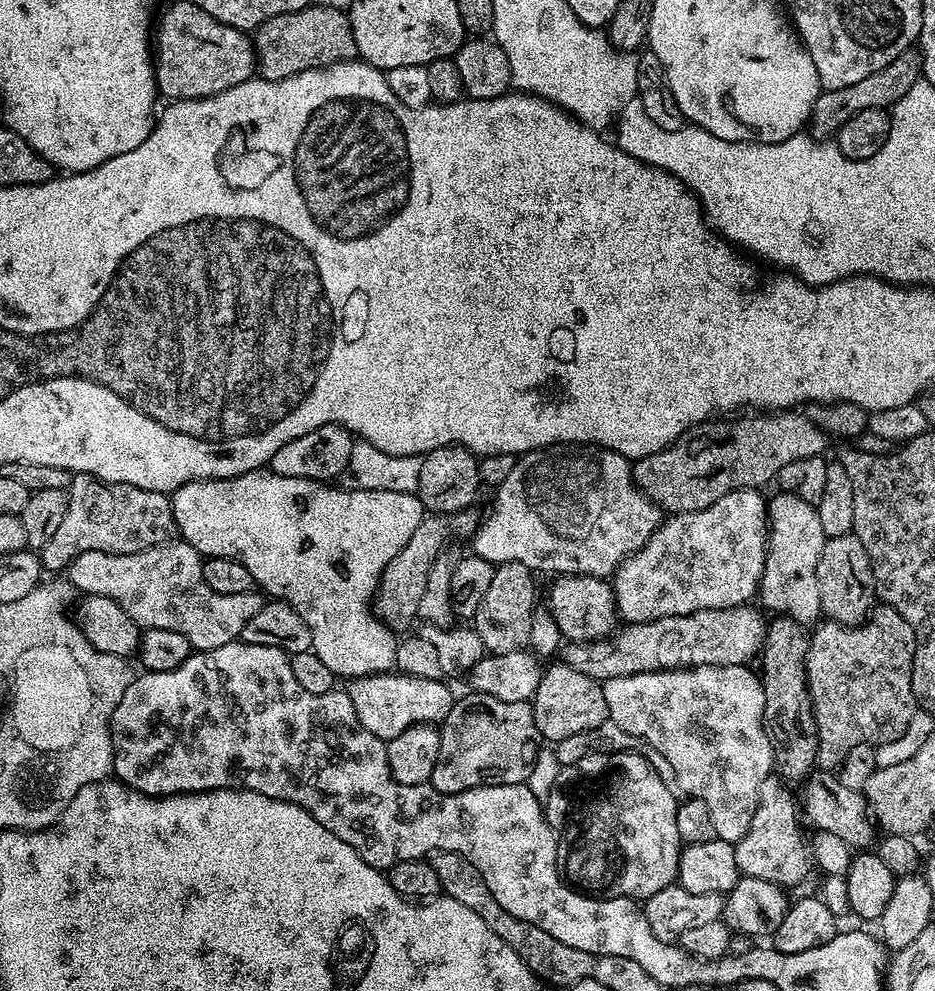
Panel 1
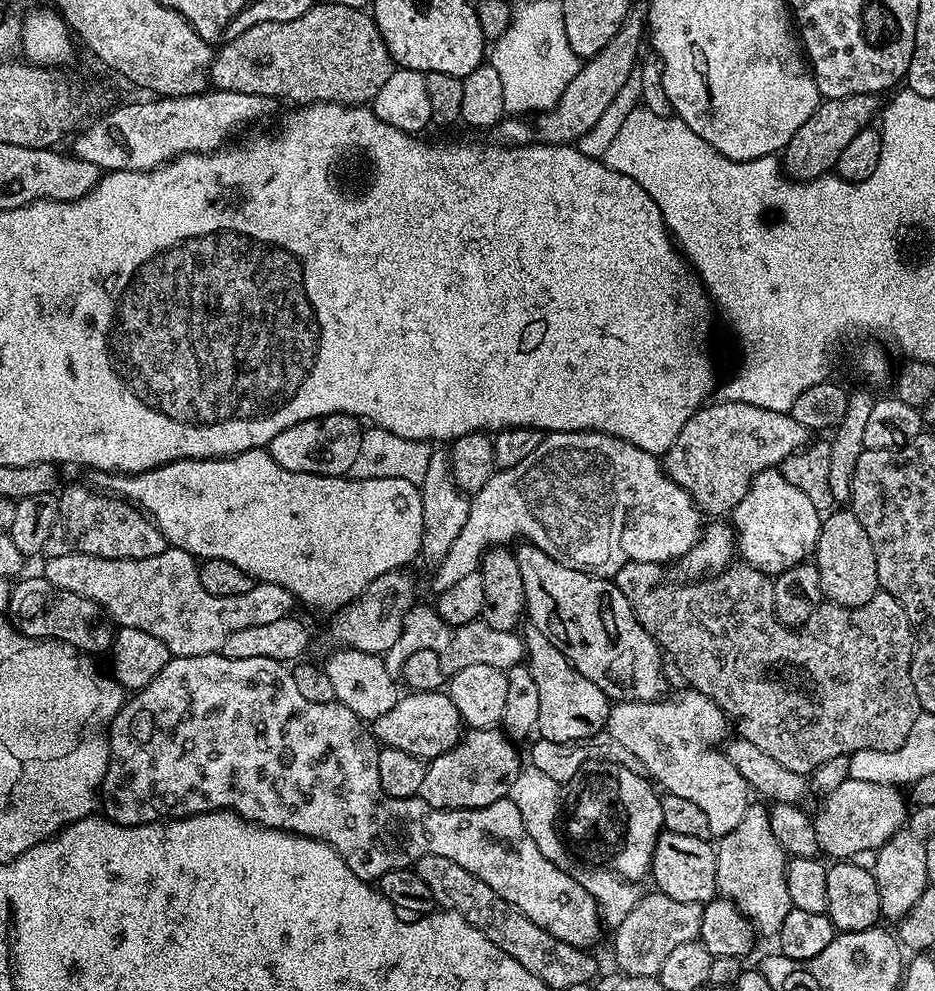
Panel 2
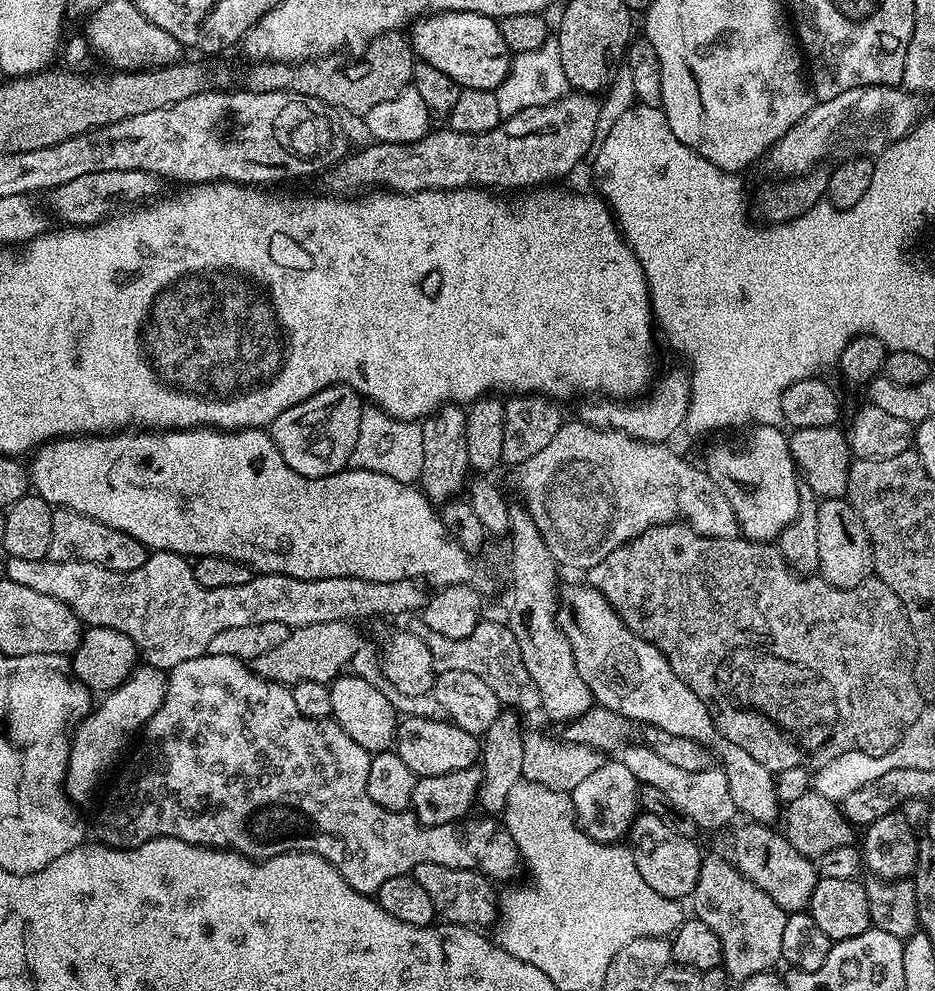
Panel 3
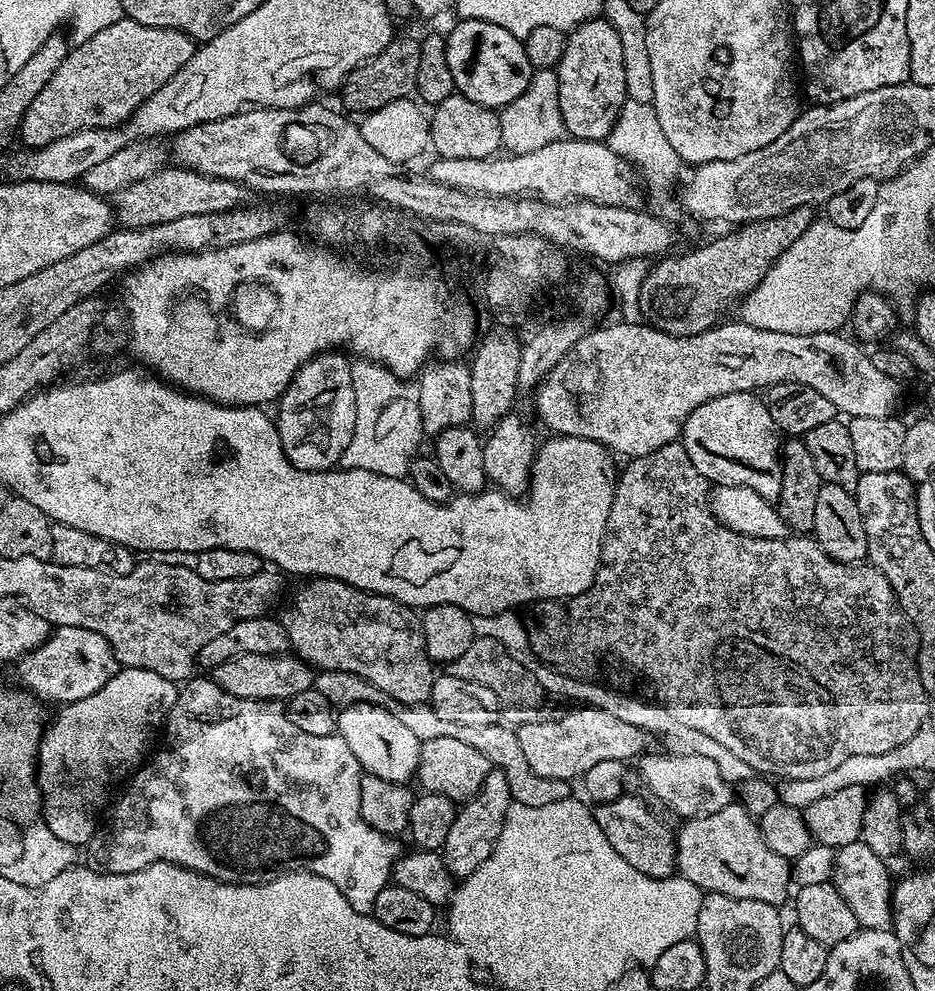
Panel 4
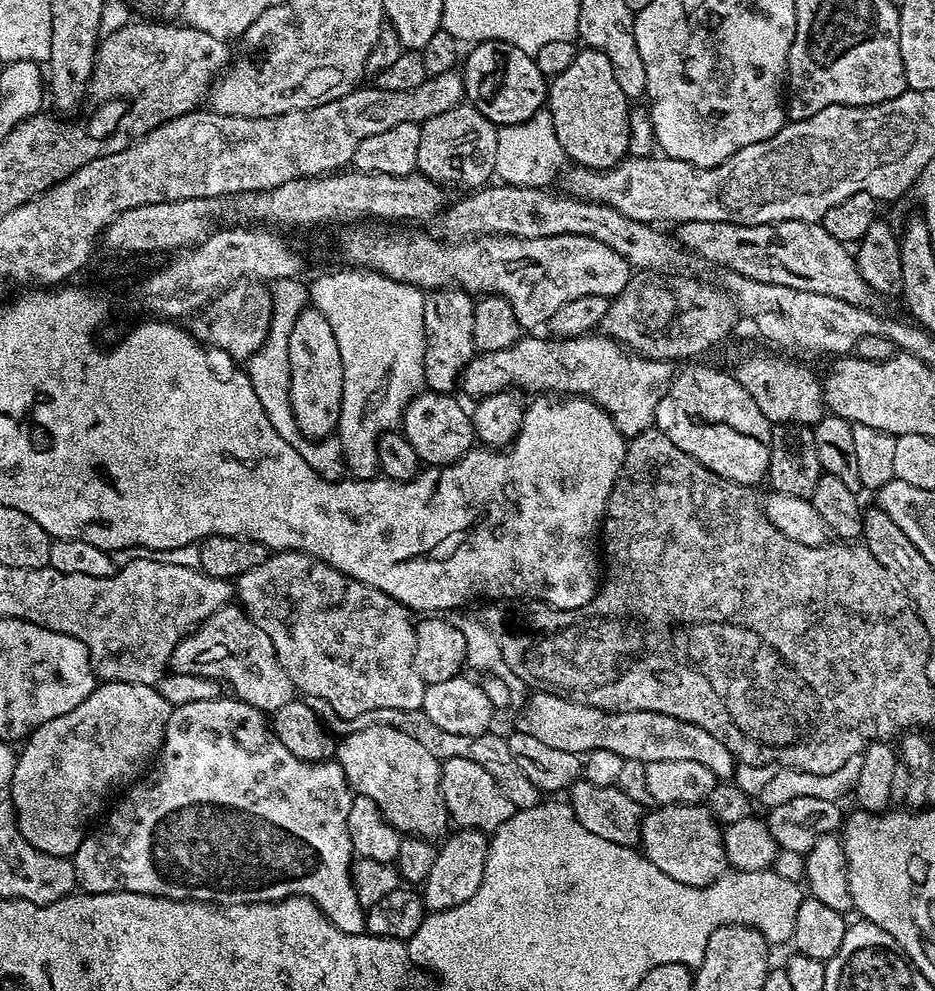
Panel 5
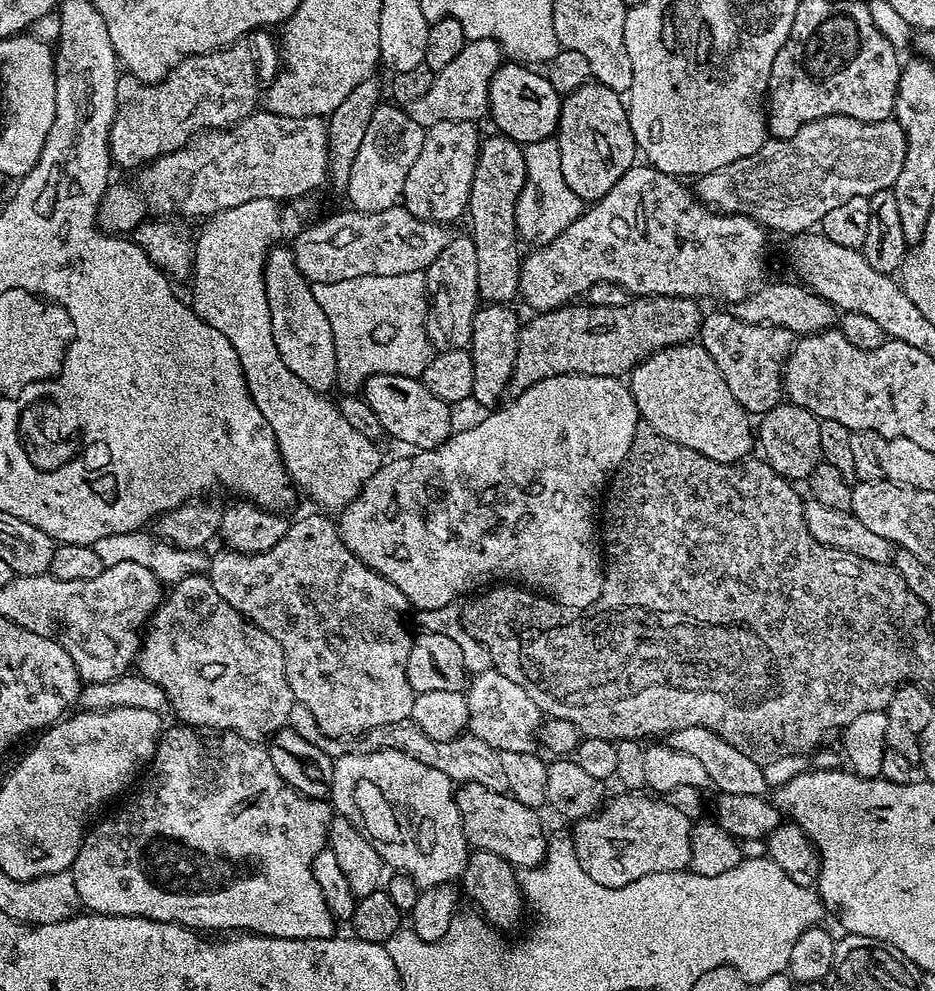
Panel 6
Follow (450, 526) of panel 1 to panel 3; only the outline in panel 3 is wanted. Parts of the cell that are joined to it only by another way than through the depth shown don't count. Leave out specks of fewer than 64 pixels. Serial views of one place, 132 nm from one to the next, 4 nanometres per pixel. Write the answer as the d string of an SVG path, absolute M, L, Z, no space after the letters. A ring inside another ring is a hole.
M347 620L293 628L289 631L286 642L267 654L258 654L258 658L251 661L250 667L262 678L285 686L298 682L322 682L331 685L347 669L344 667L355 658L356 651L360 648L360 632L356 628L359 627Z

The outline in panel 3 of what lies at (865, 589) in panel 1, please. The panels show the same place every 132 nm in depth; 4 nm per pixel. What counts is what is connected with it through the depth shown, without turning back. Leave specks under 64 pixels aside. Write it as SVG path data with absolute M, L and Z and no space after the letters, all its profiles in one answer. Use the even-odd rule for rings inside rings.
M847 499L820 500L818 510L819 575L835 588L853 588L873 575L872 543L862 518Z

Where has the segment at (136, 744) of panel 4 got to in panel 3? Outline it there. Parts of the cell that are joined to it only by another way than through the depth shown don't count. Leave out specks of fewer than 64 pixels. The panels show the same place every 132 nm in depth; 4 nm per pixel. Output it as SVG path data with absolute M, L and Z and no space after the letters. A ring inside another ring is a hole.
M139 667L127 683L103 697L104 704L97 703L92 711L76 725L72 733L72 749L68 755L68 774L65 791L72 803L83 806L100 784L100 775L119 758L132 735L139 733L148 719L162 706L168 677L159 668Z

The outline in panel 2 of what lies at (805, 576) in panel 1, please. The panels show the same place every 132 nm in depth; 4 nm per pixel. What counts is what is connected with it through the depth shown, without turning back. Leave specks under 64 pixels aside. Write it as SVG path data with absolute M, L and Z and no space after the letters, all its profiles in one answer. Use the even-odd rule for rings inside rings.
M771 468L746 490L746 498L730 513L730 523L738 537L738 552L743 563L762 570L773 578L790 566L805 563L815 553L822 514L791 482L782 478L779 468Z

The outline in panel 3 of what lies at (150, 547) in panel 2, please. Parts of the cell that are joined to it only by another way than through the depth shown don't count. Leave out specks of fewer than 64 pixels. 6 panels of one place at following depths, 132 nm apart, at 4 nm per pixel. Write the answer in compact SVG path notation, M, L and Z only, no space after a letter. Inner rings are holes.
M57 507L52 514L52 537L47 559L58 562L85 560L94 566L102 566L115 572L138 570L142 562L146 562L150 549L138 538L130 538L122 530L114 530L114 526L106 526L106 522L98 522L86 514L78 514L73 508Z

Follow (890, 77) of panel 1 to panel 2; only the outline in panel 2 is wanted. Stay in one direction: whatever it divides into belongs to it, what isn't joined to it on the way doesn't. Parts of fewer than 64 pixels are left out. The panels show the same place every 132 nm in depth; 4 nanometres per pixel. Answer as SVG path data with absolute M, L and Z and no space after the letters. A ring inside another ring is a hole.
M854 94L837 100L821 99L820 105L814 110L814 114L810 114L810 118L806 118L806 122L802 122L802 126L798 126L794 138L790 138L788 145L782 149L783 171L789 177L802 181L829 175L835 169L836 159L842 154L842 150L846 150L846 146L850 146L850 138L854 138L854 134L858 134L864 128L869 127L875 116L877 119L881 108L881 97L876 94Z

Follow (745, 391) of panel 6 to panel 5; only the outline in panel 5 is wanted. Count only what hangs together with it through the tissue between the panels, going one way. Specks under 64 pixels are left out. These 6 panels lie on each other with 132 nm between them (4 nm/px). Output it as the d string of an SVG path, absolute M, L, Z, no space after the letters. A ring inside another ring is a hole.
M756 352L748 356L737 368L734 368L736 381L754 398L758 410L766 414L772 425L818 423L826 414L822 380L815 376L804 364L796 360L787 360L784 356L775 356L772 352Z

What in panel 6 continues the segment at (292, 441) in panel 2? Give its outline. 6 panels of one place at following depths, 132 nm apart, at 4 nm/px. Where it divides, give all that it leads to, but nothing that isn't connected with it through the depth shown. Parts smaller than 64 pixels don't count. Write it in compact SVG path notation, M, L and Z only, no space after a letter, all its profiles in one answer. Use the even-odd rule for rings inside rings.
M276 246L269 251L264 261L264 281L274 346L278 346L282 362L286 362L286 366L315 392L331 393L331 388L336 384L336 347L334 334L330 330L330 318L326 318L322 306L318 306L312 285L298 270L291 247Z

